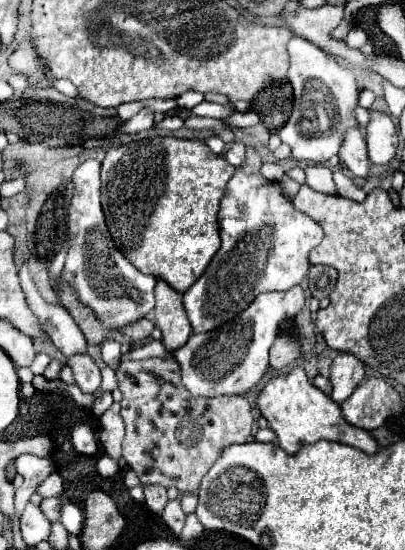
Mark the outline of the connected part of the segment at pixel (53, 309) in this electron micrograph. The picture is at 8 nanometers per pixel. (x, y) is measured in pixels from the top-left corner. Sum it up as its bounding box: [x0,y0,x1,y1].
[19,260,87,360]

